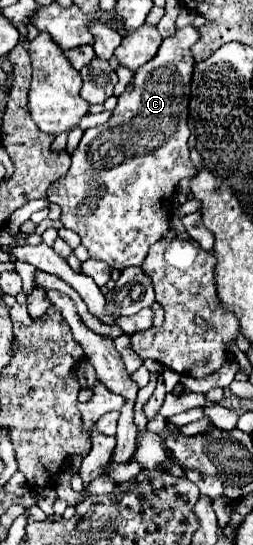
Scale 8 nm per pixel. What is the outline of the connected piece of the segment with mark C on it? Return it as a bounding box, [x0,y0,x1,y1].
[47,25,199,269]

